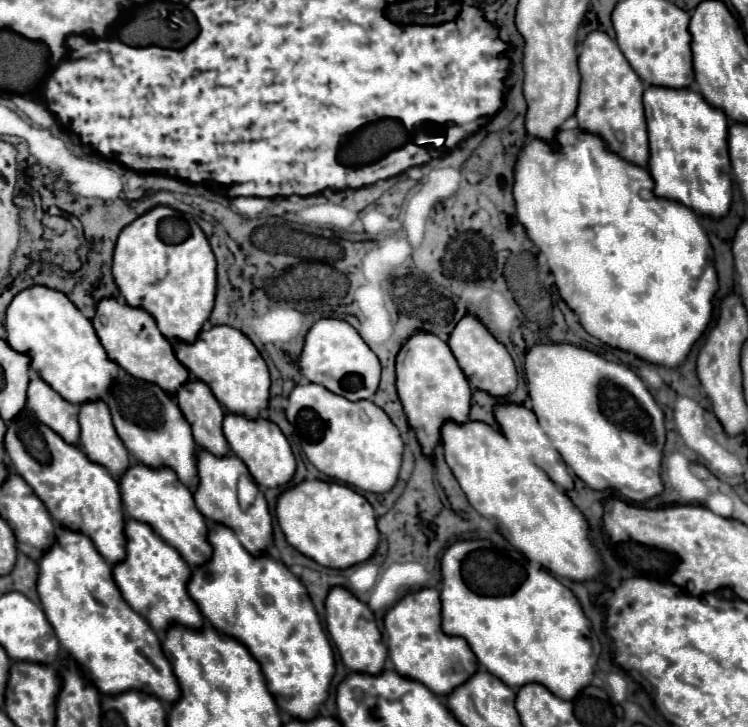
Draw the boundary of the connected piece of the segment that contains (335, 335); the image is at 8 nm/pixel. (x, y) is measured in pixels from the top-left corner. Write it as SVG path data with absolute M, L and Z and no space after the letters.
M320 319L312 325L306 335L304 351L298 359L298 367L308 381L342 395L348 401L374 397L380 383L380 361L376 353L364 343L364 339L350 323L340 319Z

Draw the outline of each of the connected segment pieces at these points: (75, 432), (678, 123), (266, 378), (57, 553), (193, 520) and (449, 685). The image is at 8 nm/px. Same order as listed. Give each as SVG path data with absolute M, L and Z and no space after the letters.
M36 375L28 385L26 407L36 415L36 419L40 419L40 423L56 431L66 443L78 445L80 423L76 423L76 405L64 401L48 383Z
M648 87L644 109L650 137L648 171L654 179L654 195L684 203L698 215L722 219L730 211L732 167L728 159L728 117L714 109L692 89Z
M220 325L210 331L202 331L194 343L176 343L178 361L210 387L214 397L226 407L228 413L258 419L260 411L268 407L270 397L270 373L268 365L254 347L254 343L238 329Z
M62 529L56 537L56 543L50 551L46 551L40 559L40 575L38 575L38 595L52 623L60 645L68 651L68 655L80 665L80 669L92 679L92 685L104 695L118 695L124 691L148 691L148 695L156 695L156 699L166 703L176 703L180 697L180 687L176 683L176 675L172 675L172 665L162 653L162 645L148 625L148 621L138 615L128 603L124 603L120 589L112 579L112 567L102 559L96 551L94 543L74 531Z
M132 465L120 477L120 491L126 515L140 519L140 523L148 523L156 531L156 535L160 535L170 547L174 547L190 567L200 567L208 563L208 559L212 559L212 545L208 543L208 523L204 515L196 511L196 503L192 503L192 491L184 483L180 483L172 469Z
M420 589L400 599L384 617L388 633L388 651L396 671L408 679L424 683L434 695L450 695L460 683L478 671L478 659L466 639L450 637L442 631L440 593L436 589Z

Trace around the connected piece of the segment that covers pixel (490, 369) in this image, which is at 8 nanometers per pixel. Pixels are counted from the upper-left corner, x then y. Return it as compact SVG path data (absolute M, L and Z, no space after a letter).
M466 315L456 329L452 331L448 345L460 365L460 369L464 371L472 391L486 391L488 395L500 399L506 397L510 393L516 391L516 367L514 361L510 357L510 353L506 351L506 347L502 343L498 343L494 339L494 335L490 335L490 331L478 321L478 317L474 315Z

